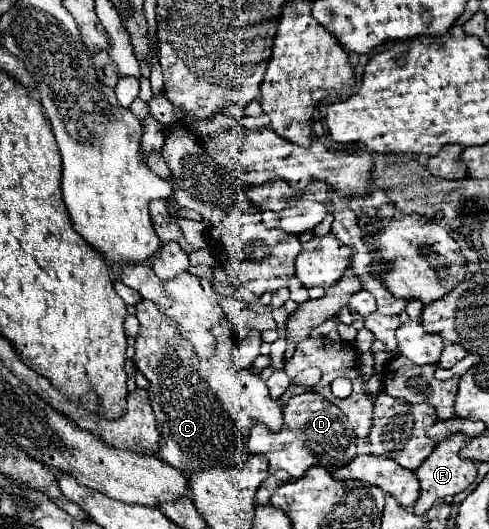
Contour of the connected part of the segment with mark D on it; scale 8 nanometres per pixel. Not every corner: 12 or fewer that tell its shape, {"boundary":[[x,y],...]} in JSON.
{"boundary":[[317,392],[293,396],[285,426],[253,426],[249,452],[293,478],[357,456],[347,416]]}

